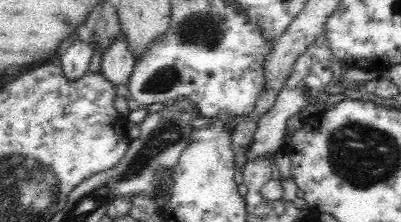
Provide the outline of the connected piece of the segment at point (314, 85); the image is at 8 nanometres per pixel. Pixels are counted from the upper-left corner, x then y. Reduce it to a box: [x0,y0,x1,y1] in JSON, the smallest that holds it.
[248,31,334,161]

